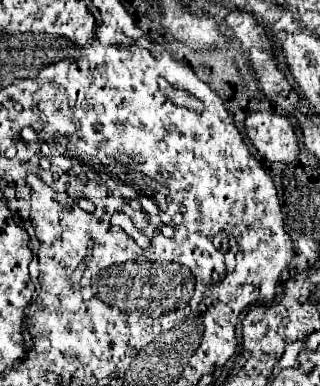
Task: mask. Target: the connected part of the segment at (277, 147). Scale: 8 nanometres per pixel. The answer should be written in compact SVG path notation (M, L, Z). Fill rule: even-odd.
M252 112L246 118L246 136L262 158L292 164L298 160L298 136L286 116L274 112Z

